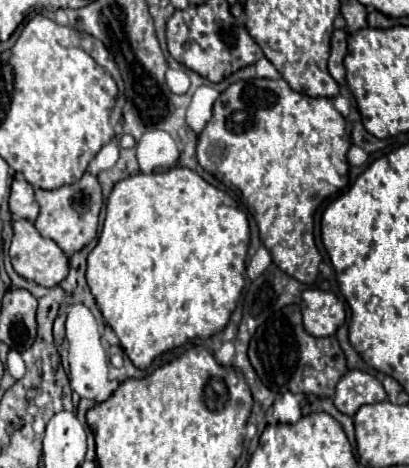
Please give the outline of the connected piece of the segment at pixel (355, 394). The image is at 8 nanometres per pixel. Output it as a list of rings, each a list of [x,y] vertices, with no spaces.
[[[352,369],[338,381],[334,405],[338,411],[354,417],[362,405],[378,403],[384,399],[386,391],[374,375],[360,369]]]

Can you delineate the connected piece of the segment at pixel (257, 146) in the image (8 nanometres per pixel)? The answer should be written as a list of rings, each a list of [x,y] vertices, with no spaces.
[[[250,79],[250,81],[238,81],[234,85],[230,85],[220,97],[218,101],[214,103],[214,113],[212,113],[212,119],[208,121],[208,125],[204,127],[204,131],[198,135],[198,147],[196,147],[196,153],[198,153],[198,161],[200,165],[210,171],[218,181],[222,181],[224,185],[232,187],[232,189],[240,189],[242,191],[242,199],[244,203],[254,211],[254,219],[260,227],[260,239],[262,243],[266,245],[266,249],[270,251],[274,263],[284,271],[288,273],[290,277],[296,277],[300,283],[304,285],[312,285],[316,281],[316,275],[318,275],[318,265],[320,265],[320,253],[314,245],[314,235],[312,235],[312,227],[314,227],[314,211],[318,209],[318,205],[338,193],[346,183],[348,183],[348,171],[349,163],[346,161],[346,155],[344,155],[344,137],[346,137],[346,119],[334,109],[332,105],[332,99],[328,97],[308,97],[308,95],[302,95],[298,91],[292,91],[290,85],[284,81],[284,79]]]

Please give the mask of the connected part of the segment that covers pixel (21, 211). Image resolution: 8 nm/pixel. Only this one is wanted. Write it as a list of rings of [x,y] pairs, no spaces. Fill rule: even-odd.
[[[14,179],[10,193],[10,211],[14,217],[22,217],[34,221],[38,217],[38,201],[34,197],[34,189],[24,179]]]

